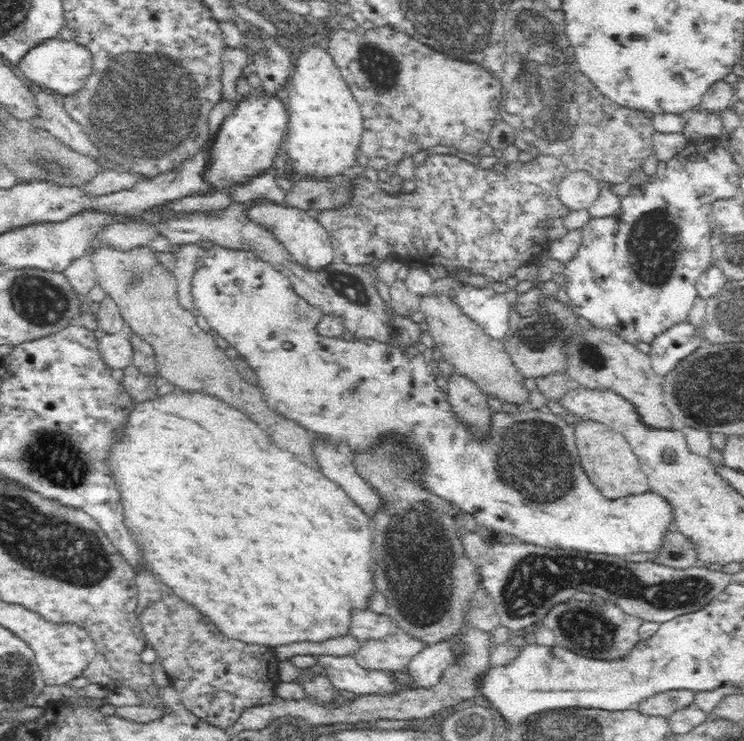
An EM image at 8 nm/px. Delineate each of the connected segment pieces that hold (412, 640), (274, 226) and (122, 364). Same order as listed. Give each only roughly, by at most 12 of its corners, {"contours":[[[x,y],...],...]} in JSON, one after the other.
{"contours":[[[398,631],[366,640],[354,657],[364,669],[406,670],[427,646]],[[270,200],[246,203],[248,222],[274,235],[312,271],[336,259],[311,211]],[[97,333],[98,350],[111,369],[133,358],[131,342],[120,333]]]}

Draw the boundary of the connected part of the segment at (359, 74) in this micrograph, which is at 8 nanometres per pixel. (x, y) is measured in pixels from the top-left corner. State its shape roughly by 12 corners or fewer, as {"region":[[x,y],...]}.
{"region":[[391,25],[330,28],[359,146],[475,154],[521,98]]}

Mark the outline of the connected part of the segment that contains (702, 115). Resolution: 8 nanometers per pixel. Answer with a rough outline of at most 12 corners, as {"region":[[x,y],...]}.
{"region":[[692,112],[682,132],[703,144],[722,135],[722,113]]}

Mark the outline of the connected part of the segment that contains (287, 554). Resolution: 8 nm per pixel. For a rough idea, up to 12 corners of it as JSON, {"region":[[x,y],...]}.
{"region":[[201,391],[105,453],[129,538],[221,634],[349,635],[370,517]]}

